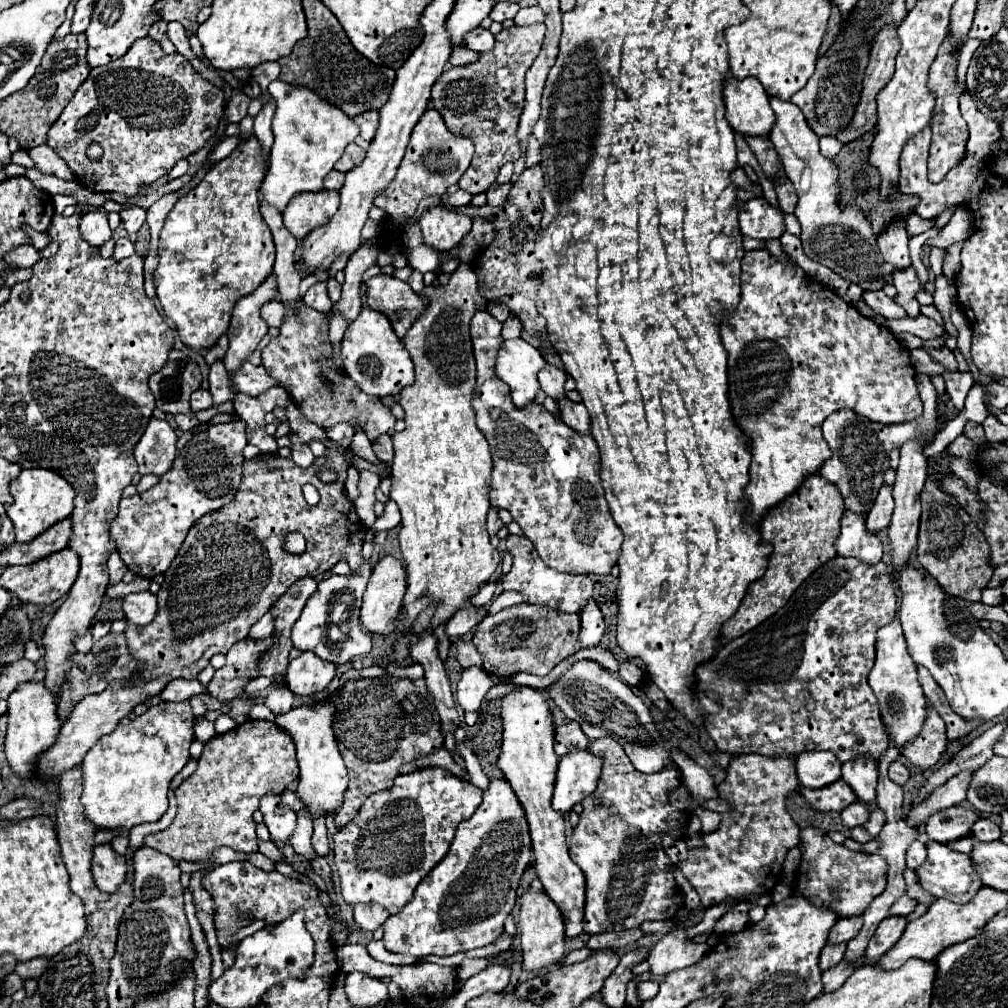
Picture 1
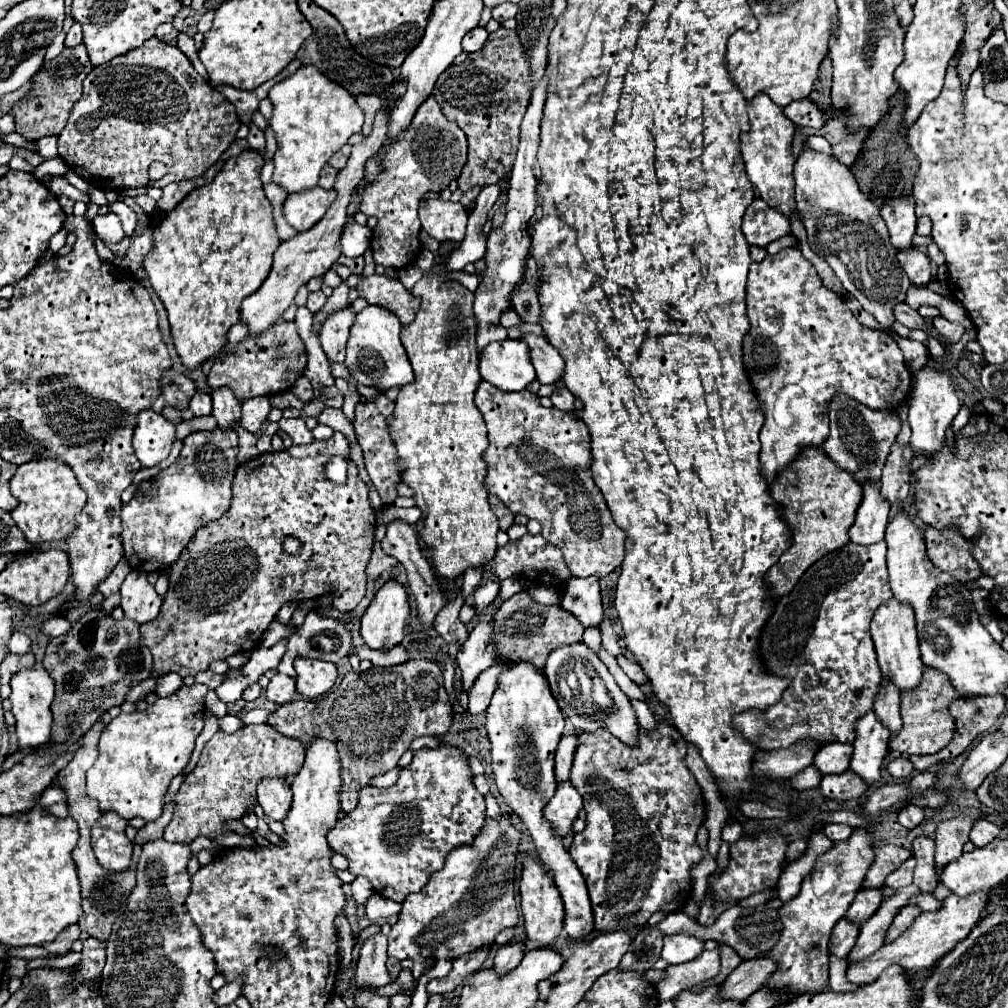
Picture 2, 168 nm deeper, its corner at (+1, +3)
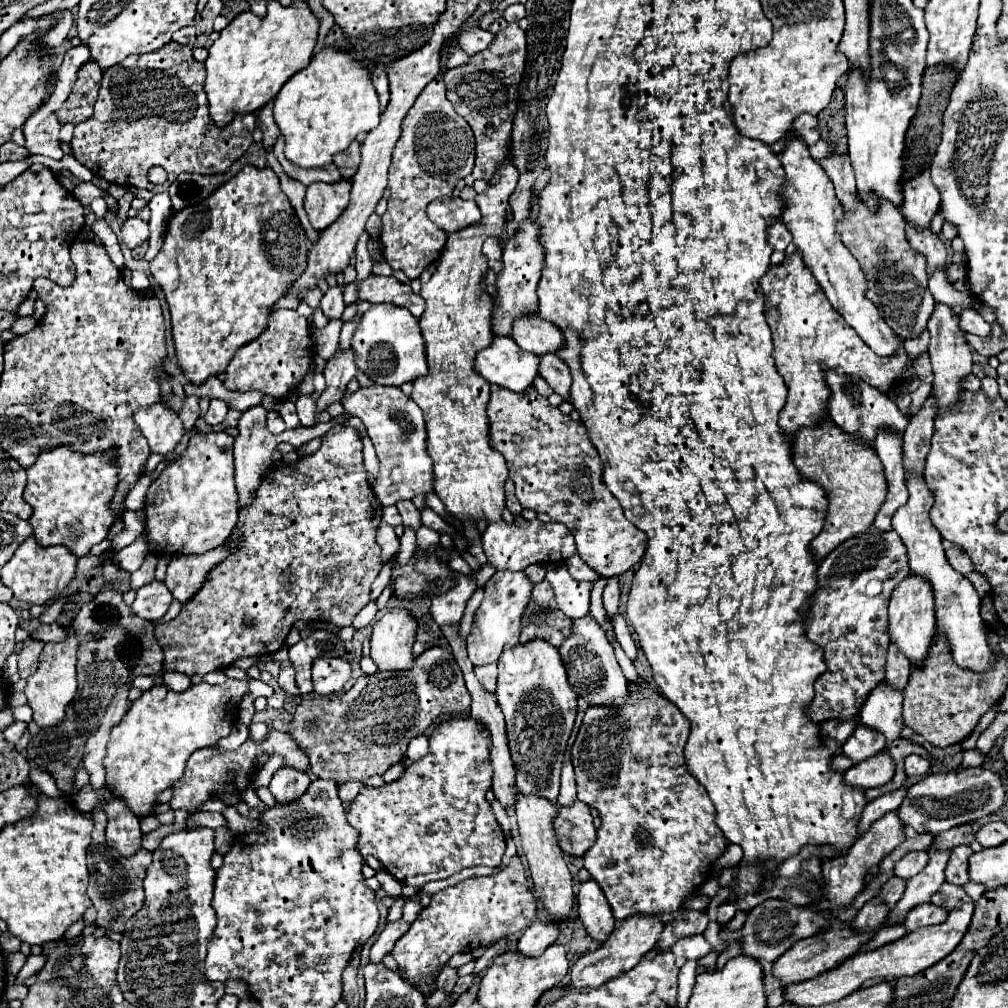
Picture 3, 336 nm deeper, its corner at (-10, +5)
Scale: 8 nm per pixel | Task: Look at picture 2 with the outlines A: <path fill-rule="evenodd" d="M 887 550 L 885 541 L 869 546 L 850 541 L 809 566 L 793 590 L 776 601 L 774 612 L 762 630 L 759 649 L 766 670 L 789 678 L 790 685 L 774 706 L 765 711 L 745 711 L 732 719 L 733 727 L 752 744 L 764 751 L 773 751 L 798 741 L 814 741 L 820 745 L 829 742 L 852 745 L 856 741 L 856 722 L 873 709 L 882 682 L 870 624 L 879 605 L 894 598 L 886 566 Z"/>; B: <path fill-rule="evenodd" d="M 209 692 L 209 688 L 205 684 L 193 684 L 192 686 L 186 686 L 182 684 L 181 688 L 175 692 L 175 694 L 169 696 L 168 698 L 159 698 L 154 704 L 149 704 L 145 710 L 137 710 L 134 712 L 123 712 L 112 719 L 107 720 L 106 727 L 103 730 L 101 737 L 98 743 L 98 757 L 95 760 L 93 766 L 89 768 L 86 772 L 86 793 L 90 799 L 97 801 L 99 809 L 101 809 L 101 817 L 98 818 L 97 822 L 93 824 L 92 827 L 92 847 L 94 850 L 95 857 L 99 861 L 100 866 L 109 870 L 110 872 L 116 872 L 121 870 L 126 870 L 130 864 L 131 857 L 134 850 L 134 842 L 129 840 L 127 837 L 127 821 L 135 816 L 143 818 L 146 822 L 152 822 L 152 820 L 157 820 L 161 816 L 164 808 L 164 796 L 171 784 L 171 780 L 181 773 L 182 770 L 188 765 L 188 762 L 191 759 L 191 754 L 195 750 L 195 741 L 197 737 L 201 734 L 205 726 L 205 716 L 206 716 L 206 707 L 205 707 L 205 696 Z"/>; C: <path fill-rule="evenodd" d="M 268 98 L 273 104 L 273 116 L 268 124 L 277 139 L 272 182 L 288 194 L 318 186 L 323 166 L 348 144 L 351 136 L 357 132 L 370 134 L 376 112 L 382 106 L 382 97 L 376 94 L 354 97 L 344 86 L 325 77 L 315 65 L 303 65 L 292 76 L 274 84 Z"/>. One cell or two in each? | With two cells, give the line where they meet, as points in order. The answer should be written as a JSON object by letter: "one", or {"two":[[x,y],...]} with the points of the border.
{"A":"one","B":{"two":[[102,813],[108,811],[115,812],[127,820]]},"C":{"two":[[356,97],[357,105],[363,111],[362,131]]}}

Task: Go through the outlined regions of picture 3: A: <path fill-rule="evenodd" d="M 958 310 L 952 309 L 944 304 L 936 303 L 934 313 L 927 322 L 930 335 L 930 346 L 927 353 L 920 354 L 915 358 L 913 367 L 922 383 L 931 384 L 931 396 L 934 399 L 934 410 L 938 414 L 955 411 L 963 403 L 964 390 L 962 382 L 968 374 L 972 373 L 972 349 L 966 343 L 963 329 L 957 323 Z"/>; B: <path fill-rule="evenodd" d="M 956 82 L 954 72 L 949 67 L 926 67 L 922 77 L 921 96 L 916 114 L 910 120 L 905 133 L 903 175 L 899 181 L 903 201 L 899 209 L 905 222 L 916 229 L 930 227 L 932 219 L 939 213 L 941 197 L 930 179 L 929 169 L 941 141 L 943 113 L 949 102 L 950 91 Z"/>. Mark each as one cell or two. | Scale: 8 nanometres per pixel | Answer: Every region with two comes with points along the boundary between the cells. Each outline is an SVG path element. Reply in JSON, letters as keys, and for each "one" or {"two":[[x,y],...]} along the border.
{"A":{"two":[[928,353],[932,375],[931,383]]},"B":{"two":[[928,170],[925,169],[910,179],[902,188]]}}

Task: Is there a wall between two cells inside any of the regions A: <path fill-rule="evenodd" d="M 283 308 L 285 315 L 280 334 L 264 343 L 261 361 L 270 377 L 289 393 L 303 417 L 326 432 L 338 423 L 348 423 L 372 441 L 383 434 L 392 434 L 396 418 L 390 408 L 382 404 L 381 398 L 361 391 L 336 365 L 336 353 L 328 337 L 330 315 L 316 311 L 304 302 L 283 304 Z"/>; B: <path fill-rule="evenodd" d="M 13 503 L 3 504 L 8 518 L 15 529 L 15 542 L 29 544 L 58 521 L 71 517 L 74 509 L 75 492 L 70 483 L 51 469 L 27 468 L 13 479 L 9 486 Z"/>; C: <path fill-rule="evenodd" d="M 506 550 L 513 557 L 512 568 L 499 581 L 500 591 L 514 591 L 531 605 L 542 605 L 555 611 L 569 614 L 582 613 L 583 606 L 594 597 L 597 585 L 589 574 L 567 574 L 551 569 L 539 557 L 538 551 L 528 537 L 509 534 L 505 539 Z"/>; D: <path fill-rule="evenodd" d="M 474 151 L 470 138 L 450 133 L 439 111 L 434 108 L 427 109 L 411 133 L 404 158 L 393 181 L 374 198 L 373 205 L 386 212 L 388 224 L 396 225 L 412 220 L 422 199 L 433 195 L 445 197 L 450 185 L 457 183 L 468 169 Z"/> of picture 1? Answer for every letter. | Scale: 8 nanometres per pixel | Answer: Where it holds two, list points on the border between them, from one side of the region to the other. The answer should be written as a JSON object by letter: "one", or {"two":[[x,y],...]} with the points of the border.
{"A":"one","B":"one","C":"one","D":"one"}

